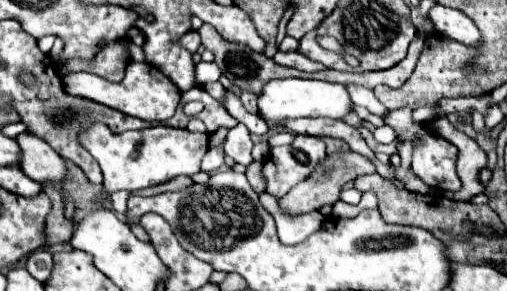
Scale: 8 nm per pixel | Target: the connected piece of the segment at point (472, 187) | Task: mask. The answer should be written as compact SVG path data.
M448 128L452 132L443 133L443 138L448 138L458 150L460 150L460 156L458 156L458 176L462 180L462 190L460 192L446 192L448 198L452 200L470 200L474 194L480 194L484 190L484 186L480 184L478 180L478 170L486 166L486 152L476 146L476 142L468 136L462 136L460 132L456 132L456 128Z

